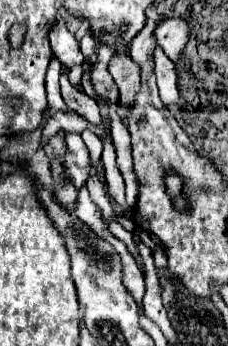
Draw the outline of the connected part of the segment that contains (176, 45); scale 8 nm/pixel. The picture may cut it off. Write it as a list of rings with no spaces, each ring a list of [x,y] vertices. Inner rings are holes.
[[[167,18],[157,26],[157,44],[175,64],[179,64],[189,42],[189,34],[191,22],[187,18]]]

